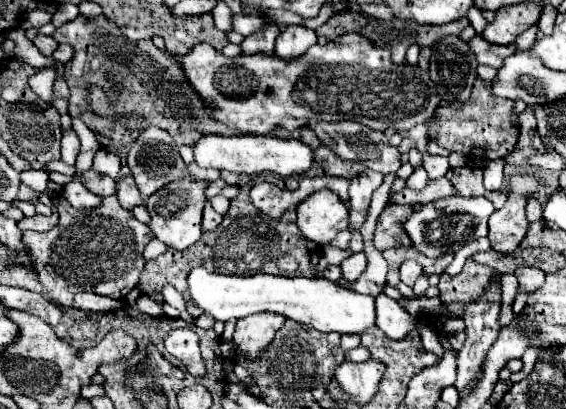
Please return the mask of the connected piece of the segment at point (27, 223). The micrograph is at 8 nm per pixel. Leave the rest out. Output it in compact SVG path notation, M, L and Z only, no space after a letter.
M34 214L32 218L22 218L22 220L18 222L20 230L36 230L36 232L48 232L48 230L52 230L56 224L58 224L58 214L50 214L50 216Z

